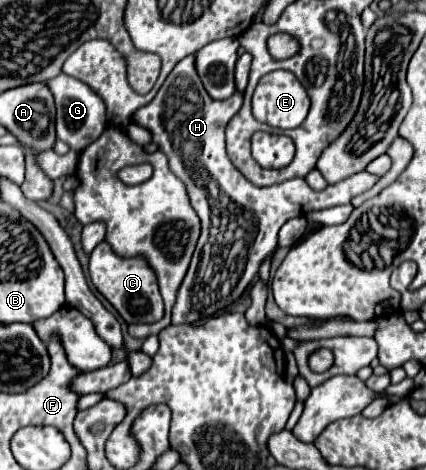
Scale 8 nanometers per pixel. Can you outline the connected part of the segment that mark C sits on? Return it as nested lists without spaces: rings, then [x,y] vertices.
[[[100,242],[90,254],[88,272],[96,290],[118,310],[118,314],[126,320],[126,324],[156,322],[162,318],[164,304],[158,292],[156,274],[152,272],[152,268],[148,268],[148,260],[144,260],[144,256],[132,258],[116,256],[106,242]]]

